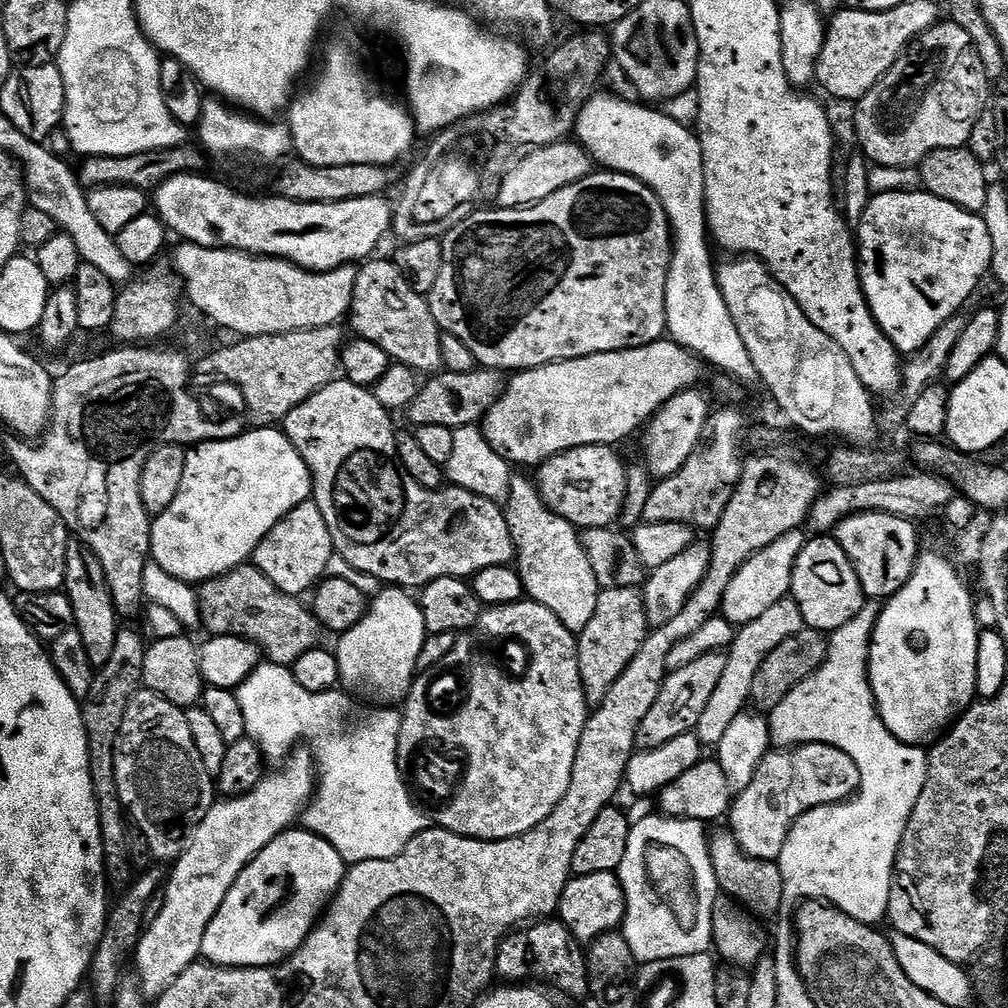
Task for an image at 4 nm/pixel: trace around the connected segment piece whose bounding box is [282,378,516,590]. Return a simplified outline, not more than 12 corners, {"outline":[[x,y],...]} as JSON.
{"outline":[[337,378],[285,438],[335,555],[423,589],[511,565],[503,507],[418,486],[372,388]]}

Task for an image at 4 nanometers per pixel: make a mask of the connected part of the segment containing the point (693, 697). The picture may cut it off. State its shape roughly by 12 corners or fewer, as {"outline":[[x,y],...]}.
{"outline":[[725,653],[669,672],[637,749],[695,730],[725,670]]}

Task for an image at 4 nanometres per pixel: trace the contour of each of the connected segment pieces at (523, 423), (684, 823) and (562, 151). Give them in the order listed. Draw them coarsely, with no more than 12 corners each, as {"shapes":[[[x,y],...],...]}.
{"shapes":[[[671,338],[525,368],[483,418],[512,466],[616,446],[706,368]],[[644,816],[618,873],[637,965],[708,952],[703,820]],[[572,140],[505,167],[501,208],[524,208],[594,170]]]}

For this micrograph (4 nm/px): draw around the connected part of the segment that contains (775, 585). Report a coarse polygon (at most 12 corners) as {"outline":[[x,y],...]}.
{"outline":[[782,534],[730,578],[720,612],[733,626],[789,599],[806,543]]}

